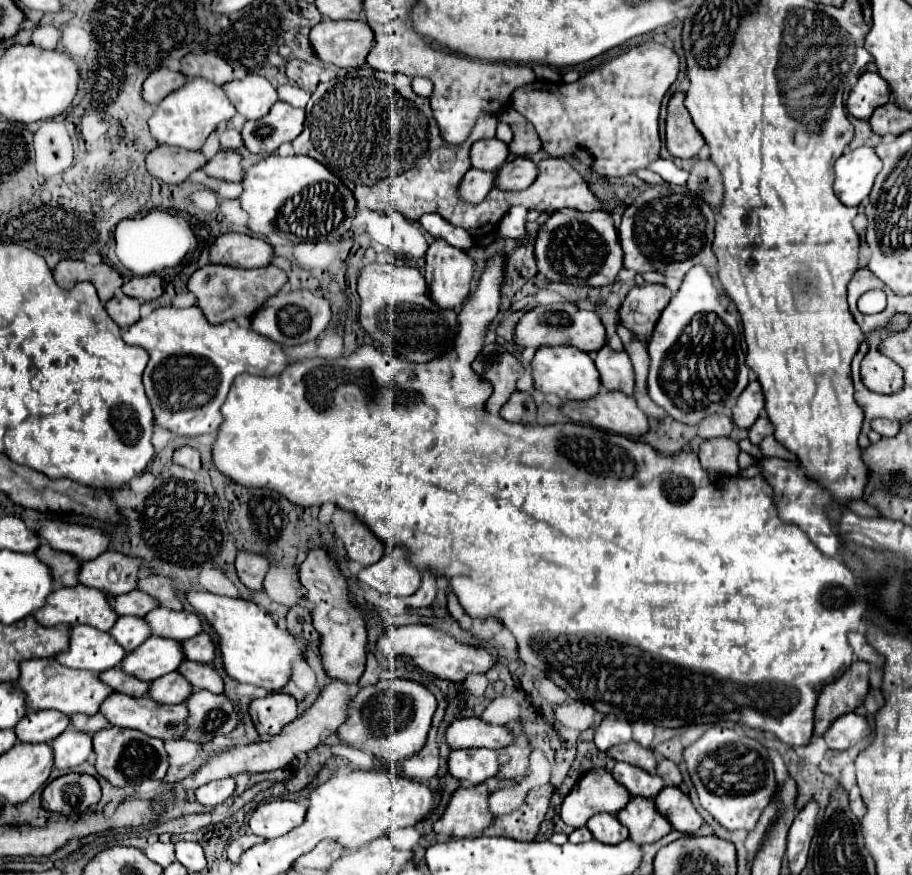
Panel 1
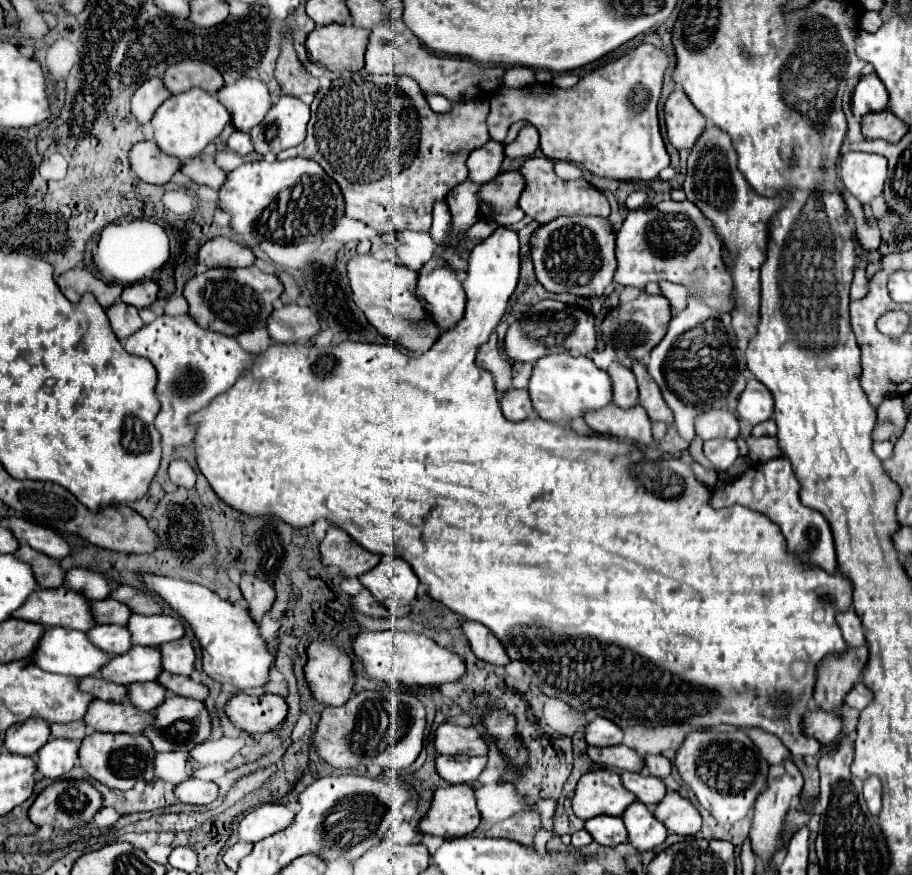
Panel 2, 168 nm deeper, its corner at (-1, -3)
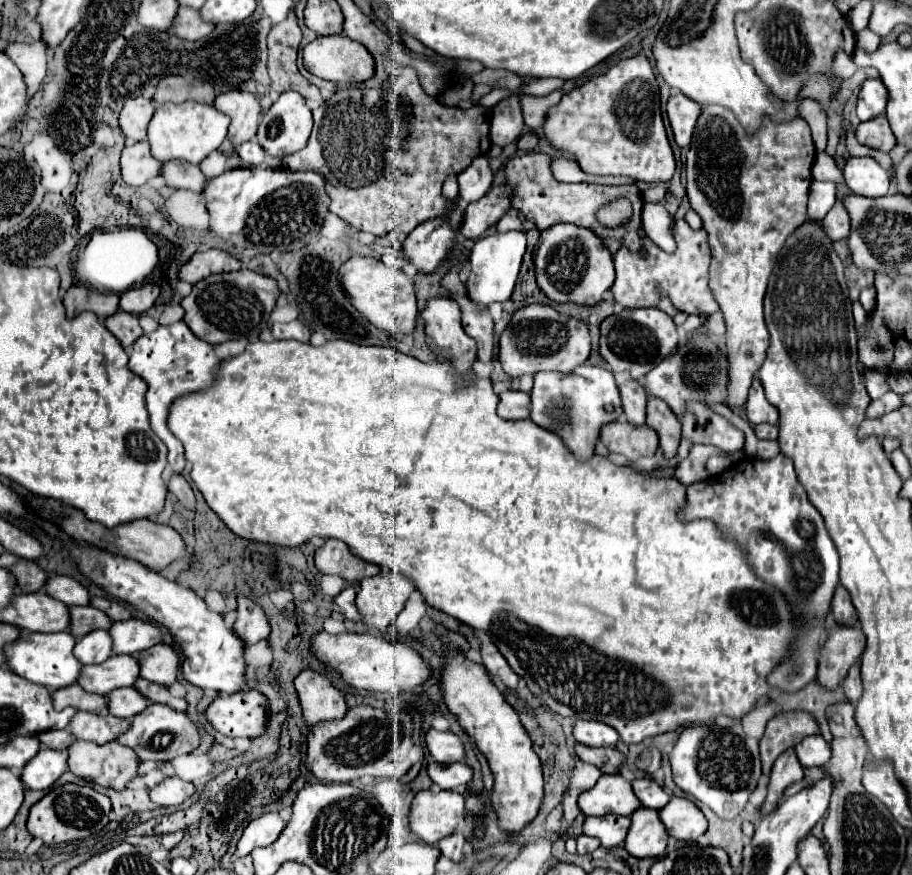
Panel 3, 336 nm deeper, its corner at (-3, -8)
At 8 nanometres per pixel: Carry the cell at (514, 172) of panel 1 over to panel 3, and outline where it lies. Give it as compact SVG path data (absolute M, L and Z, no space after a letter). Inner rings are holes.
M493 187L485 197L481 197L475 203L469 203L465 209L461 235L465 239L477 239L481 237L487 227L493 227L511 207L511 195L513 191L503 187Z

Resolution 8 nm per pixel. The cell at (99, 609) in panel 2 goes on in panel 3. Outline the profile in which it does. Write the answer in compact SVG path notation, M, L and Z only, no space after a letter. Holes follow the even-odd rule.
M69 607L69 633L75 639L81 639L83 635L87 635L93 629L109 629L111 621L105 617L105 613L101 613L99 609L93 607Z

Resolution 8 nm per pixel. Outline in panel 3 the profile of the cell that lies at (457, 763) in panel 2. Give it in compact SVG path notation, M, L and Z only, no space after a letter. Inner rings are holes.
M431 761L427 765L427 773L429 773L431 781L441 789L455 789L459 785L467 785L473 777L473 769L465 763L441 765L441 763Z

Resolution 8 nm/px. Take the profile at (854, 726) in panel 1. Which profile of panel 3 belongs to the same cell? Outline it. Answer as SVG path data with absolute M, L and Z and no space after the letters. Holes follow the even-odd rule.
M785 713L769 719L767 729L759 741L763 773L769 775L775 759L789 747L795 747L797 741L809 733L819 733L819 727L809 713Z

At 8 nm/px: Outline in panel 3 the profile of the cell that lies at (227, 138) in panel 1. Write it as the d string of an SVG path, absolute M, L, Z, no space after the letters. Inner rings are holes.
M255 139L239 145L237 147L237 153L241 155L243 163L249 165L249 167L257 167L257 165L261 165L265 161L265 151L261 149L261 145Z

